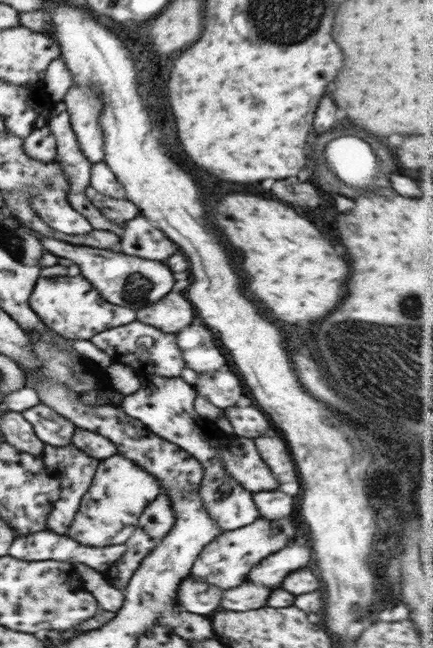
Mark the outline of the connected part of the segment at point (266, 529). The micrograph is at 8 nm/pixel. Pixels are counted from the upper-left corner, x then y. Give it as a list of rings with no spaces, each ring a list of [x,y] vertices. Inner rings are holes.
[[[260,517],[260,520],[256,520],[248,526],[224,531],[210,544],[207,544],[193,562],[190,576],[198,578],[198,580],[202,580],[206,584],[214,584],[214,586],[218,586],[222,590],[236,588],[236,586],[240,586],[244,582],[246,574],[253,570],[258,562],[264,560],[270,554],[286,548],[286,546],[292,544],[294,538],[296,538],[296,526],[292,524],[290,518],[262,520],[262,517]]]

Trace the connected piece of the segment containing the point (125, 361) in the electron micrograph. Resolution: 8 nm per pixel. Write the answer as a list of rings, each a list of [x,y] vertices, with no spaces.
[[[132,322],[126,326],[109,328],[104,331],[104,334],[95,334],[90,338],[90,342],[96,348],[104,350],[110,356],[112,363],[129,366],[137,373],[146,372],[163,377],[180,377],[180,373],[186,368],[181,350],[176,344],[176,336],[164,334],[164,331],[156,330],[142,322]]]

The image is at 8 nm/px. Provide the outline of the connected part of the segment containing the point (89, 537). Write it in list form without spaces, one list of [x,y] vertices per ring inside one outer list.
[[[112,456],[100,461],[96,476],[92,480],[90,490],[82,496],[82,504],[80,510],[76,512],[76,516],[72,521],[72,526],[68,528],[68,537],[74,538],[76,542],[84,546],[102,547],[118,544],[125,544],[132,541],[131,534],[136,530],[140,516],[150,505],[150,502],[156,500],[157,496],[162,492],[162,486],[154,476],[146,473],[140,466],[122,456]]]

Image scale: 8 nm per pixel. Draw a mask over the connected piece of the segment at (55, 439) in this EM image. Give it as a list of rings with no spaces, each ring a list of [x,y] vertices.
[[[39,404],[21,412],[33,426],[33,431],[42,443],[54,447],[70,446],[77,426],[66,417],[60,416],[45,404]]]

